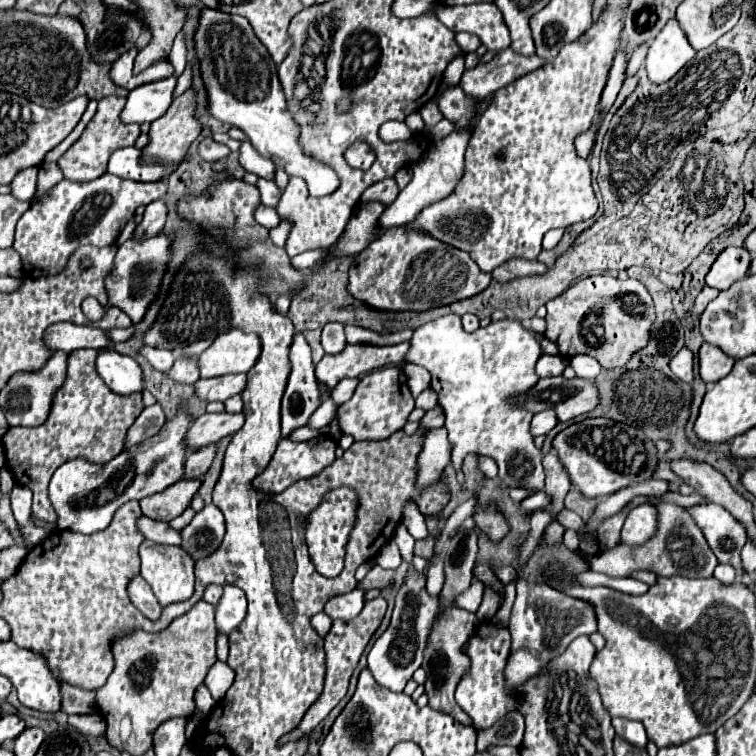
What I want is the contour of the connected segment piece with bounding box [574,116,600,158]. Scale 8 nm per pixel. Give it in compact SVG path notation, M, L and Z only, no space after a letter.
M600 116L592 120L592 126L584 132L584 134L578 134L576 140L574 140L574 146L576 146L576 154L580 158L588 158L592 146L594 146L594 140L598 136L598 130L600 130Z

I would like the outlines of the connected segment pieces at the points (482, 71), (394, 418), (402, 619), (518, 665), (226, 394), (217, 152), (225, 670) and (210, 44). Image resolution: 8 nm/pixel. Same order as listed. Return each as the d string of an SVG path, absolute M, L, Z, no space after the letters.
M512 48L500 50L490 62L479 63L476 68L466 70L462 74L462 90L476 98L484 100L486 96L494 94L496 90L508 86L516 78L540 68L544 64L544 58L540 56L522 56L516 54Z
M388 366L368 372L360 380L354 396L338 408L338 426L342 434L352 436L354 440L384 440L404 428L412 410L414 398L406 386L406 376L402 368Z
M412 566L406 572L404 584L396 594L396 606L392 612L392 622L388 630L374 642L368 654L368 668L376 682L392 692L402 692L412 674L422 666L422 652L428 642L428 634L436 624L440 614L440 596L430 596L426 592L424 574L416 572Z
M500 566L494 572L502 584L516 584L516 600L508 626L512 634L512 652L506 664L506 682L510 686L518 686L530 676L536 676L554 656L562 654L574 638L596 632L596 616L590 604L566 596L546 586L544 582L528 582L516 576L516 570L512 566Z
M226 374L218 378L198 380L196 394L206 402L212 402L212 400L224 402L234 394L242 394L244 386L246 386L246 374Z
M206 138L206 140L200 144L198 152L200 152L200 156L202 156L204 160L208 160L208 162L222 160L222 158L226 158L226 156L230 154L228 146L224 146L224 144L216 144L216 142L212 142L212 138Z
M216 662L210 668L210 672L208 672L208 676L206 676L204 682L206 682L212 698L216 702L220 702L220 698L224 698L224 694L228 692L228 688L234 682L234 670L228 664L224 664L224 662Z
M210 8L204 10L196 32L196 52L208 90L208 110L214 118L240 128L264 158L274 160L288 176L302 178L312 196L328 196L340 186L338 174L328 164L314 160L302 150L298 142L300 126L288 114L276 66L246 18Z

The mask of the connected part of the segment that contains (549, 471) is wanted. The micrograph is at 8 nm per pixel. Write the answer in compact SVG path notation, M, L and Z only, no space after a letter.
M552 450L550 454L544 456L544 472L546 472L546 486L544 490L552 496L552 508L558 510L564 502L564 496L572 488L572 482L568 478L568 472L564 472L562 462L558 462L556 452Z

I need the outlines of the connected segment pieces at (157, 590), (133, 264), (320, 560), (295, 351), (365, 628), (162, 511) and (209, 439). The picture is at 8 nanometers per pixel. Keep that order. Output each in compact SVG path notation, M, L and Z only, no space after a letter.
M144 540L140 546L142 558L142 578L152 586L158 602L162 606L184 602L194 594L194 560L180 546L162 546Z
M160 232L152 238L146 238L146 240L130 238L124 244L120 244L114 264L108 272L108 276L104 278L104 288L110 298L108 306L116 306L122 312L126 312L134 324L142 322L144 314L148 312L148 308L152 306L152 302L156 300L156 296L160 292L160 282L162 282L162 276L170 262L170 246L172 246L172 238L164 232Z
M340 486L324 494L320 506L304 518L306 526L306 546L310 552L310 558L316 566L316 570L326 576L334 578L344 568L344 556L346 556L346 544L348 536L352 532L352 526L356 522L356 510L358 510L358 494L350 486Z
M302 334L294 336L290 362L292 374L282 398L282 438L288 438L296 428L306 426L308 418L322 402L322 394L314 378L312 352Z
M378 596L378 598L370 600L370 602L366 602L364 608L362 608L362 612L360 612L356 618L352 618L352 620L348 620L348 622L344 622L344 620L334 620L334 622L332 622L332 628L330 628L330 632L328 632L326 638L324 638L326 666L328 666L324 692L322 692L322 696L320 696L320 702L316 702L316 704L306 712L306 716L304 716L302 722L300 722L300 726L282 738L284 742L296 740L296 738L308 734L308 732L310 732L320 720L324 720L324 718L332 712L332 708L346 696L348 684L350 684L350 676L352 676L354 668L358 666L358 660L360 660L364 648L368 646L372 634L374 634L376 628L380 626L380 622L382 622L382 618L384 618L384 612L386 612L386 600L384 600L382 596Z
M184 478L160 494L140 500L140 508L142 508L144 516L148 516L152 520L170 522L172 518L180 516L190 506L200 484L202 484L202 478L194 478L194 480Z
M202 414L188 430L186 442L192 448L202 448L236 434L244 426L244 414Z

